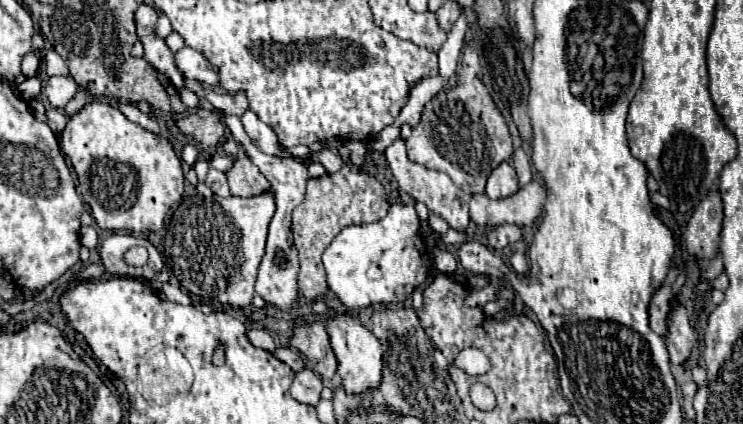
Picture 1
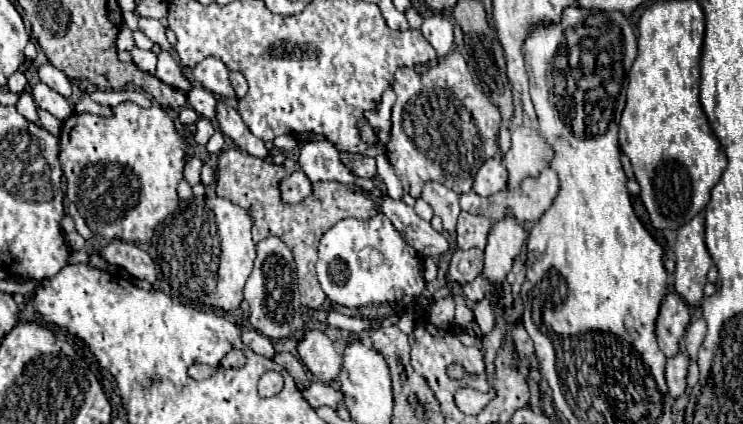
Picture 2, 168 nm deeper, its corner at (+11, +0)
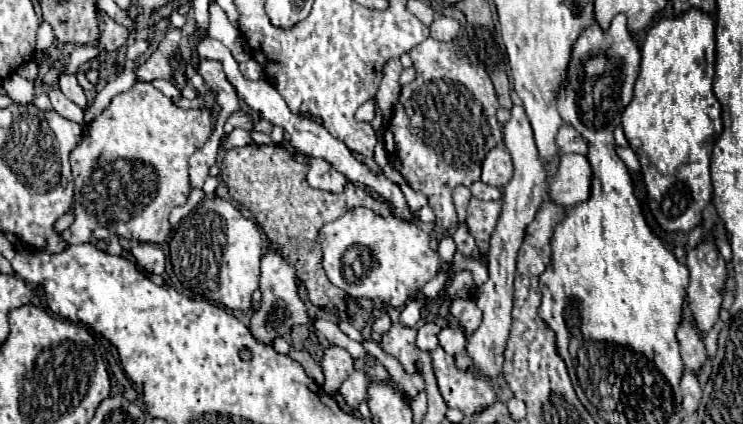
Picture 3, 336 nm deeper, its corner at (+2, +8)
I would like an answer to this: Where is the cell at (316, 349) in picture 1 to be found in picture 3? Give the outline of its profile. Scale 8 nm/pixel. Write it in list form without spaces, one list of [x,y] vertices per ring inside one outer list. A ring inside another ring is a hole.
[[[331,344],[325,350],[321,366],[323,366],[323,374],[325,374],[323,390],[327,394],[333,394],[333,392],[337,392],[341,388],[345,378],[349,378],[349,374],[353,372],[353,358],[351,358],[351,354],[347,350]]]

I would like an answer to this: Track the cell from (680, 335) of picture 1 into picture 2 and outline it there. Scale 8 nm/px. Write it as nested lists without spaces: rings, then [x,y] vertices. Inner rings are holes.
[[[678,352],[676,356],[666,360],[666,384],[670,396],[678,398],[686,390],[686,372],[688,372],[688,356],[686,352]]]

